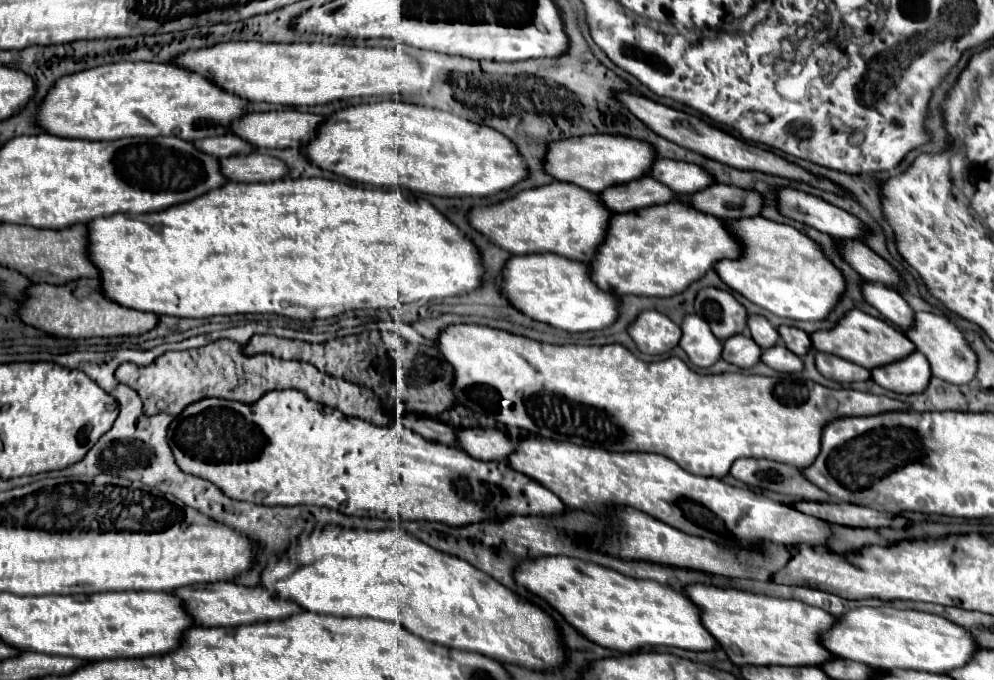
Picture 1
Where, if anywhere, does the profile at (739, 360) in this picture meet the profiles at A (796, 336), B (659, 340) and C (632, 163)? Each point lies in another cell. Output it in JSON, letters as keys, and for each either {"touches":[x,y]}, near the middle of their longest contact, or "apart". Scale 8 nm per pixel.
{"A":"apart","B":"apart","C":"apart"}

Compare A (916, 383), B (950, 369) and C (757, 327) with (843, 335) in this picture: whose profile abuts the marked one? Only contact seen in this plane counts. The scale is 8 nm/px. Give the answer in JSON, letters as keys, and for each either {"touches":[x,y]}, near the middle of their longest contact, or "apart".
{"A":{"touches":[892,361]},"B":{"touches":[909,340]},"C":"apart"}

